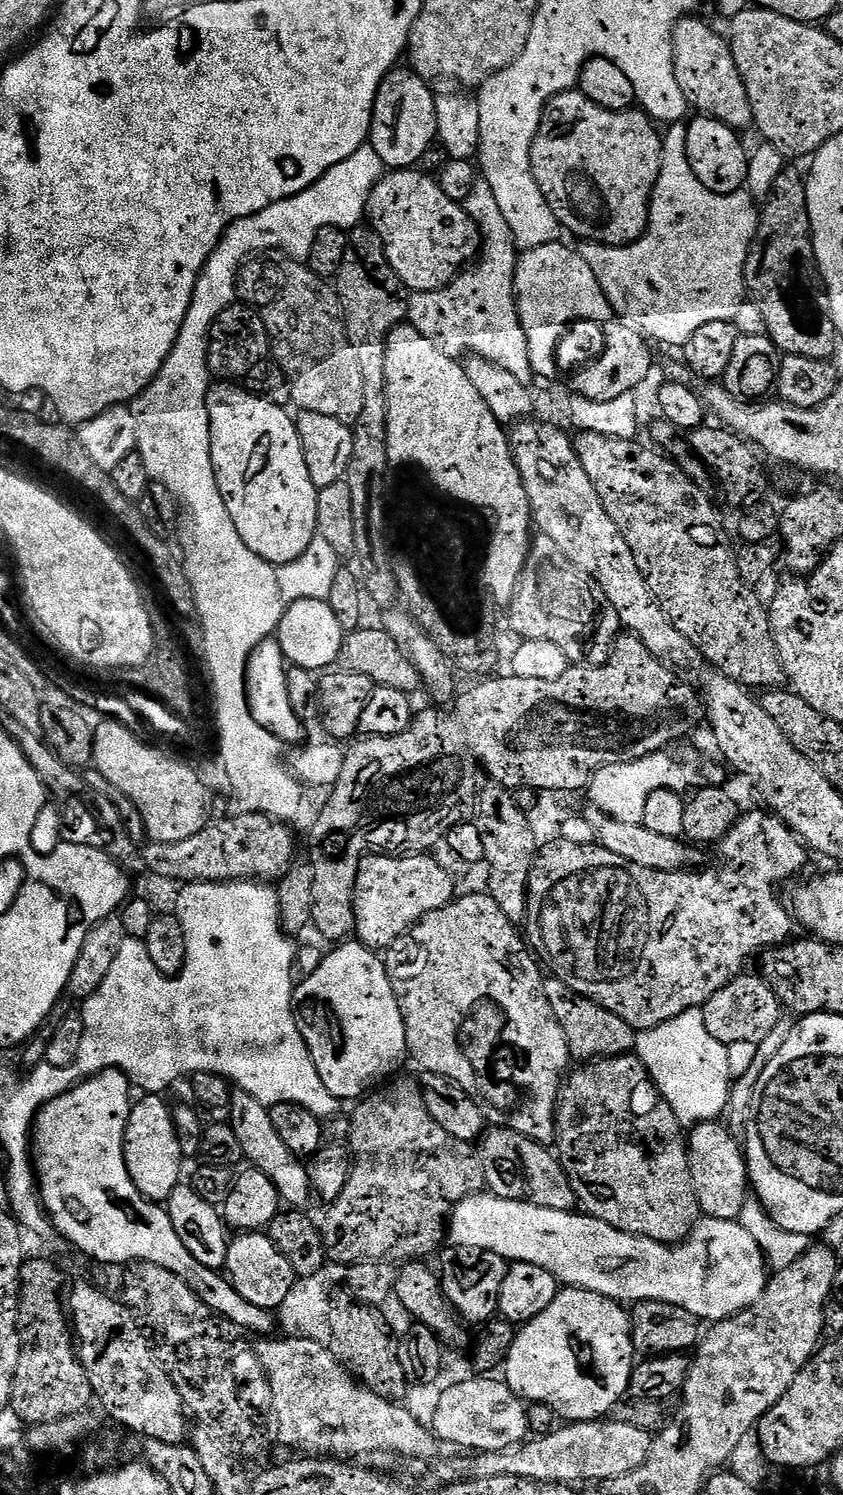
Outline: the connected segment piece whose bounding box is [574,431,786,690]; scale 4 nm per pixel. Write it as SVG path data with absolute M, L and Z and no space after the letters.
M577 431L574 447L582 462L582 470L586 470L590 482L594 482L594 490L598 490L598 498L606 514L610 514L622 538L626 538L626 546L630 546L638 562L638 570L656 595L656 603L675 628L690 638L692 645L711 667L731 680L737 680L745 688L757 690L780 683L783 685L786 664L776 652L776 637L772 635L765 601L763 604L756 597L756 588L739 576L736 552L716 525L715 506L700 493L703 491L684 473L681 465L677 461L675 464L672 460L663 460L655 447L643 448L636 440L619 440L606 434Z

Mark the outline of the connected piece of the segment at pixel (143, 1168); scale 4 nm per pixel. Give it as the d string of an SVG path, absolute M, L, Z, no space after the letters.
M144 1094L133 1103L124 1135L124 1157L126 1170L134 1178L134 1186L142 1190L147 1200L167 1202L170 1194L182 1183L180 1171L186 1164L182 1146L178 1146L178 1134L174 1130L174 1118L170 1104L160 1094Z

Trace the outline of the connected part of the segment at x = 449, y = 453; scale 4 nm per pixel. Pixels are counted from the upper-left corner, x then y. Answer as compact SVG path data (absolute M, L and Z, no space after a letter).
M401 326L388 335L384 369L384 392L388 395L388 456L396 456L396 460L420 460L420 464L424 464L424 468L428 468L428 472L432 472L432 476L448 488L448 492L456 492L456 496L464 496L464 500L476 500L476 504L496 508L500 528L496 528L496 544L492 544L492 560L488 560L488 584L492 584L492 597L497 602L511 601L530 560L528 547L532 544L534 521L530 498L512 457L512 445L505 425L490 414L490 406L482 402L482 394L478 394L470 378L466 378L463 363L457 357L438 350L438 346L434 346L434 342L416 328Z

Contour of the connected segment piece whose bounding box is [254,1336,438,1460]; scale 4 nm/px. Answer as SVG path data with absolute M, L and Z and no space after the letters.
M288 1336L282 1340L264 1338L254 1348L268 1376L273 1390L271 1411L276 1411L280 1428L296 1444L309 1448L312 1454L329 1454L336 1458L356 1458L352 1456L372 1456L375 1452L397 1452L414 1460L428 1460L436 1452L438 1441L431 1429L426 1426L400 1402L393 1402L374 1394L369 1388L361 1386L356 1377L337 1360L327 1343Z

